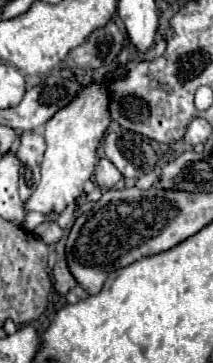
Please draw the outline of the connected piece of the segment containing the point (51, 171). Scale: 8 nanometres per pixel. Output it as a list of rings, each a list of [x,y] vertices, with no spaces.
[[[98,88],[82,92],[82,96],[74,100],[74,104],[68,104],[44,124],[46,152],[42,160],[42,178],[32,196],[24,202],[26,210],[36,210],[42,214],[60,214],[70,202],[74,202],[74,198],[80,196],[80,192],[84,190],[84,182],[94,174],[96,148],[108,124],[110,114],[106,112],[106,96],[102,96]]]

